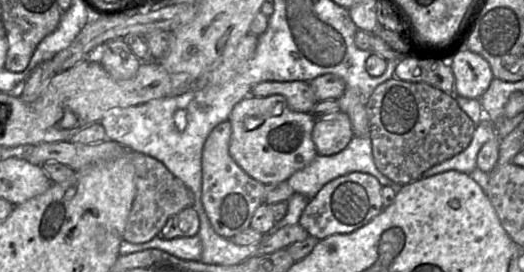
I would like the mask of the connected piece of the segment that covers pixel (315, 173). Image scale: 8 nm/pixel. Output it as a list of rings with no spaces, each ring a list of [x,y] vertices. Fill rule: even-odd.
[[[354,136],[347,147],[337,154],[331,156],[322,156],[318,154],[308,166],[293,173],[287,181],[295,193],[302,194],[308,199],[311,199],[325,184],[351,172],[370,174],[379,181],[382,187],[389,186],[394,190],[398,190],[402,187],[382,175],[376,168],[372,155],[371,138],[369,136]]]

